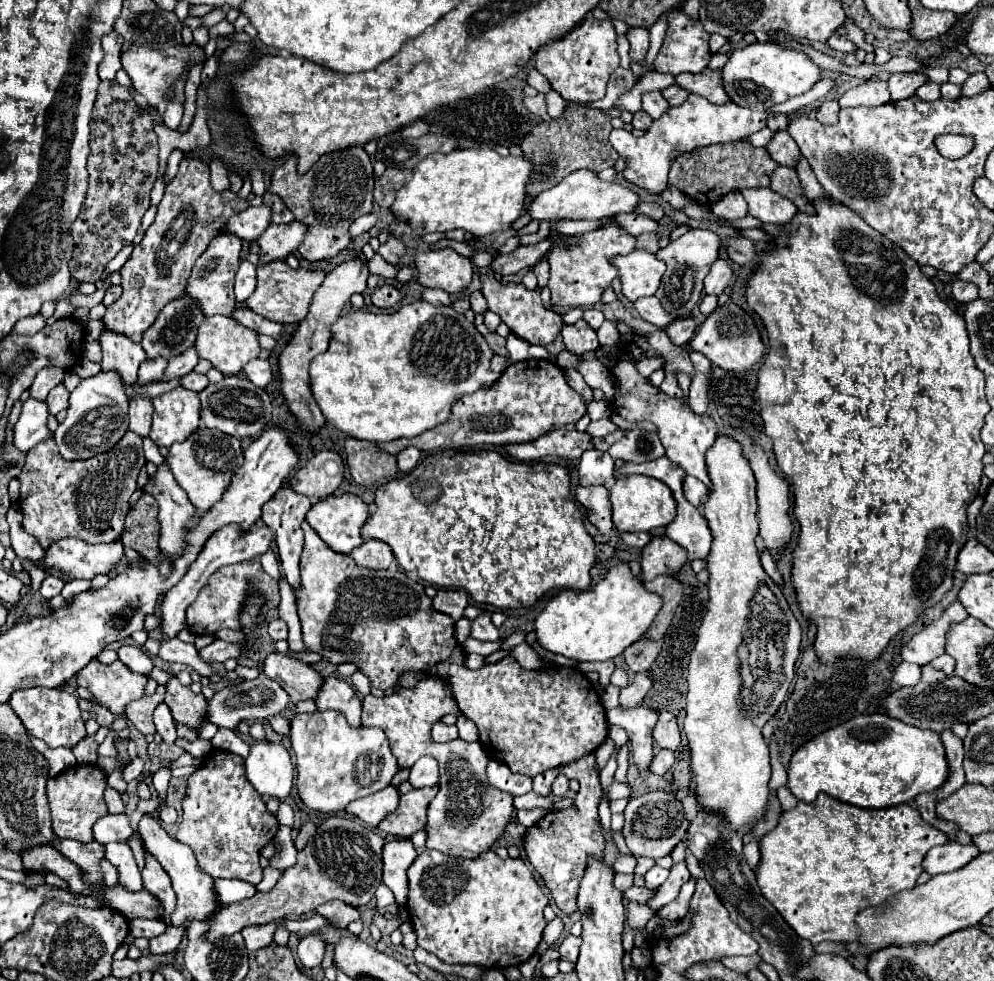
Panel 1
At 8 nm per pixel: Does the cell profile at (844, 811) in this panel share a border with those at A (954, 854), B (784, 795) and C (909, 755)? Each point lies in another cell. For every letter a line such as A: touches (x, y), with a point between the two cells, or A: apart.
A: touches (928, 851)
B: touches (791, 808)
C: touches (851, 804)

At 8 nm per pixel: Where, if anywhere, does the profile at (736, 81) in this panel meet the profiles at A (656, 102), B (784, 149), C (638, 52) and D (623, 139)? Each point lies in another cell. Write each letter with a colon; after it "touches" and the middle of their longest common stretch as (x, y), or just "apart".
A: apart
B: apart
C: apart
D: touches (771, 106)

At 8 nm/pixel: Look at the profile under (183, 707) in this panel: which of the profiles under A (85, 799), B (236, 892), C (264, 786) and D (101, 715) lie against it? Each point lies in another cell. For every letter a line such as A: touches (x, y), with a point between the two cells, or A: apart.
A: apart
B: apart
C: apart
D: apart

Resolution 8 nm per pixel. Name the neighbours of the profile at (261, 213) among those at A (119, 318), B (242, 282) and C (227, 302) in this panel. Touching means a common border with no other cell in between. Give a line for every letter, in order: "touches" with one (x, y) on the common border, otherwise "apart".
A: touches (233, 215)
B: apart
C: touches (232, 234)

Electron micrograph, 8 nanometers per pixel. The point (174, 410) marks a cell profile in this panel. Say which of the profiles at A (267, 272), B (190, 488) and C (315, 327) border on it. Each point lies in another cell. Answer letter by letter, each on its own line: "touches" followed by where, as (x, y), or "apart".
A: apart
B: touches (186, 437)
C: apart

